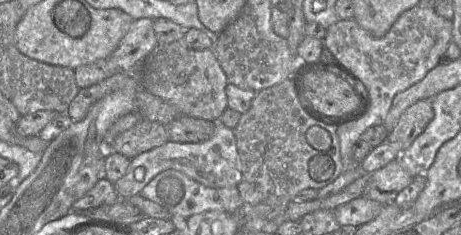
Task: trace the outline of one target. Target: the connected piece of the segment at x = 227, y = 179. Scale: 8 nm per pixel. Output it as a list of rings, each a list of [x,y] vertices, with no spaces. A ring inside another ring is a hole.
[[[220,121],[215,123],[212,137],[200,143],[180,143],[167,141],[163,145],[139,154],[130,160],[130,165],[124,176],[118,179],[114,188],[120,198],[129,198],[140,194],[141,190],[159,173],[173,169],[180,171],[195,181],[211,188],[237,186],[242,180],[239,154],[236,146],[234,130],[226,127]]]

